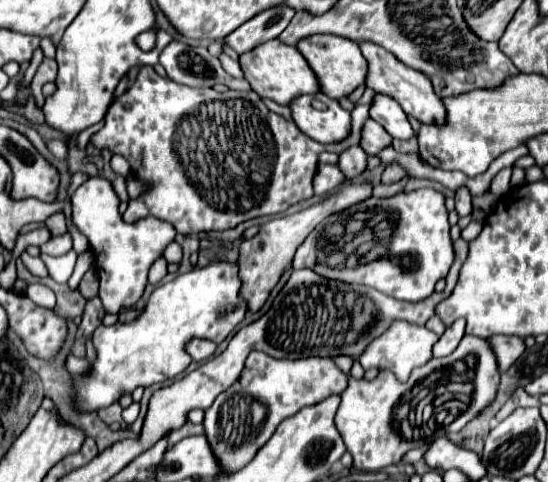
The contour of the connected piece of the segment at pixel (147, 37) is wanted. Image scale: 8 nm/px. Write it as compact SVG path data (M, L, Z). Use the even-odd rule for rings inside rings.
M144 31L144 33L140 33L140 37L136 37L136 45L138 45L142 51L152 51L154 45L156 45L156 33L154 33L154 31Z

